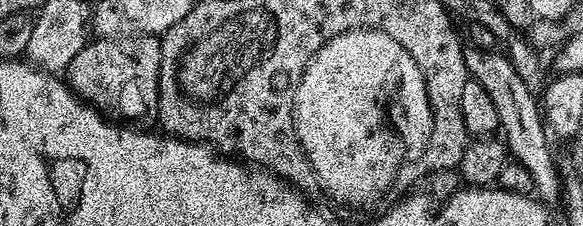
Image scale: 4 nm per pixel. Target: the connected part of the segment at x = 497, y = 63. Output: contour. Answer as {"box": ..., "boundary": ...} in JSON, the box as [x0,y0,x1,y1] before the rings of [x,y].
{"box":[465,48,562,201],"boundary":[[[465,48],[465,65],[470,77],[487,90],[491,102],[495,102],[495,114],[499,114],[499,128],[503,135],[503,143],[508,155],[516,163],[521,164],[531,174],[533,192],[542,201],[557,200],[562,195],[562,173],[557,173],[557,164],[553,161],[553,152],[549,149],[550,137],[543,119],[543,109],[535,92],[512,69],[509,57],[504,51],[480,52],[477,48]]]}

